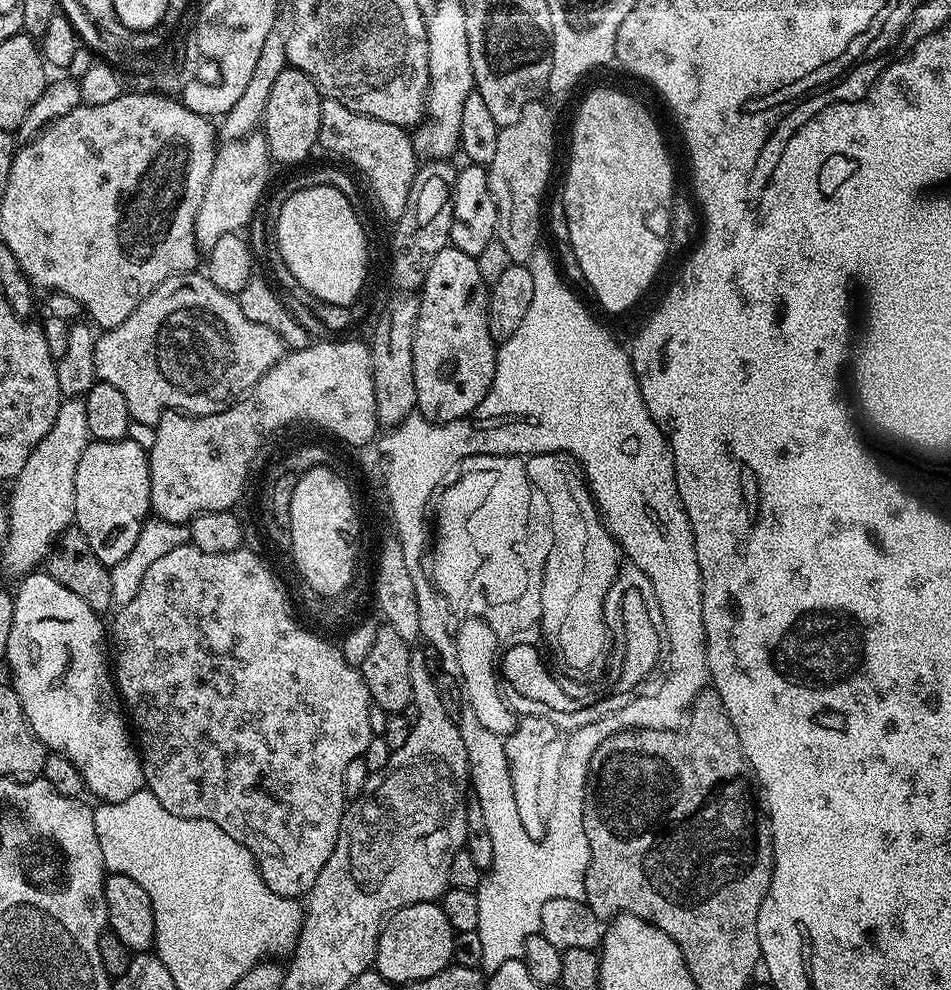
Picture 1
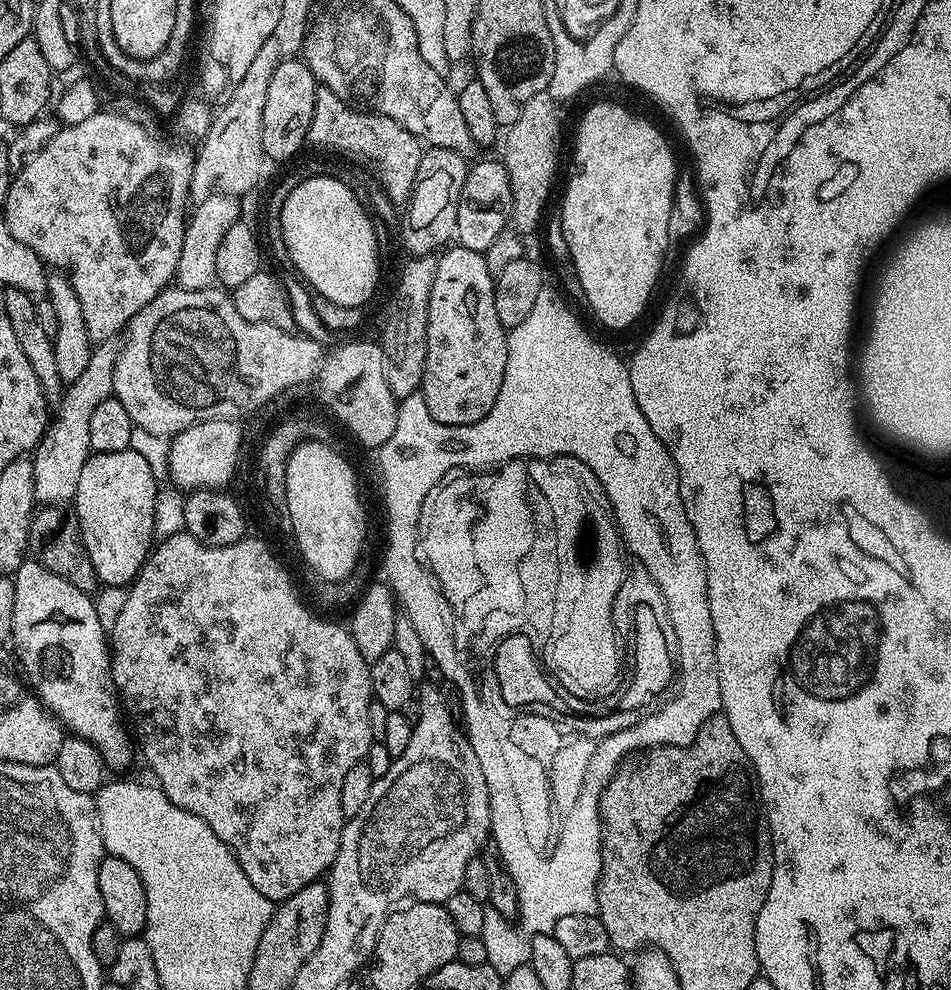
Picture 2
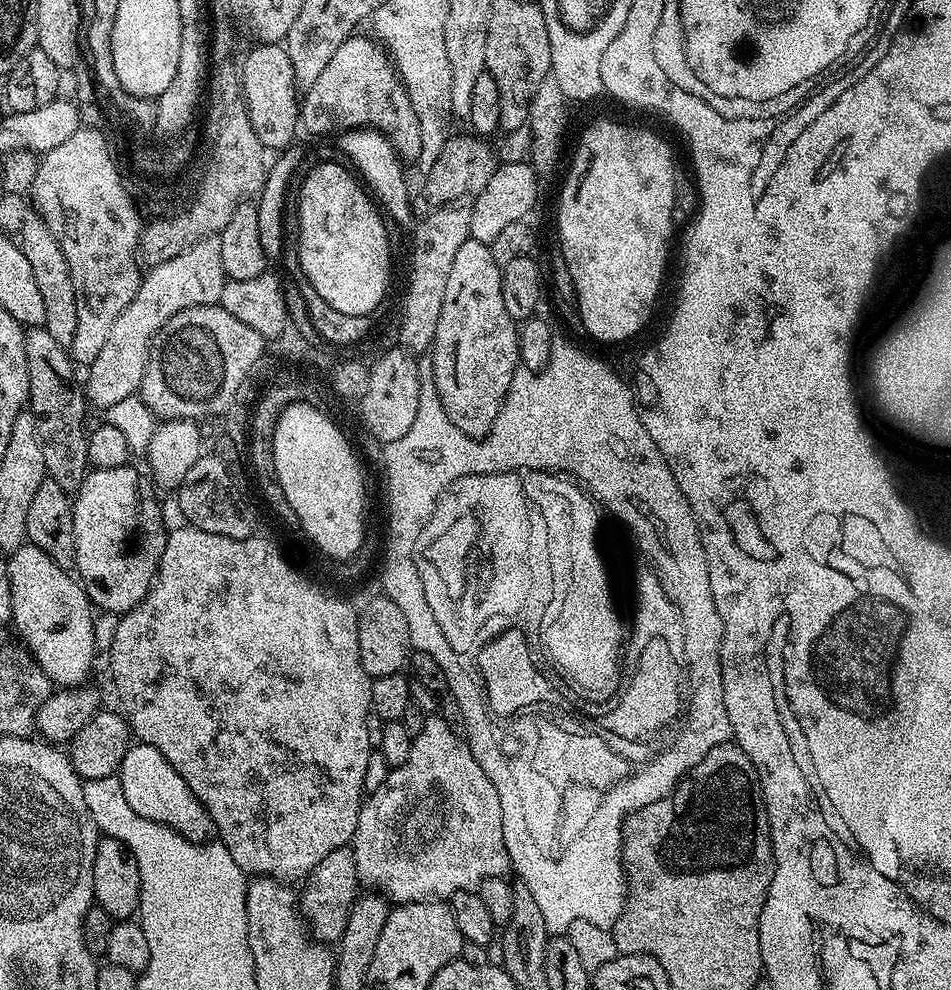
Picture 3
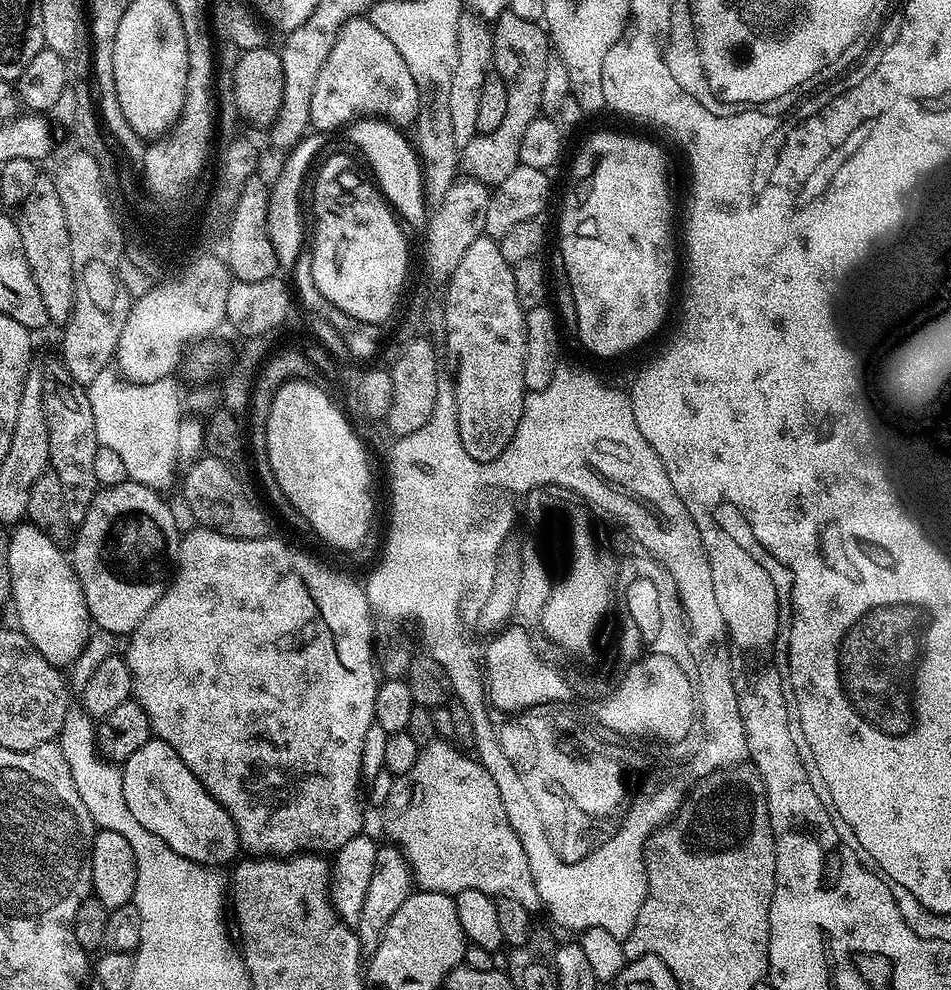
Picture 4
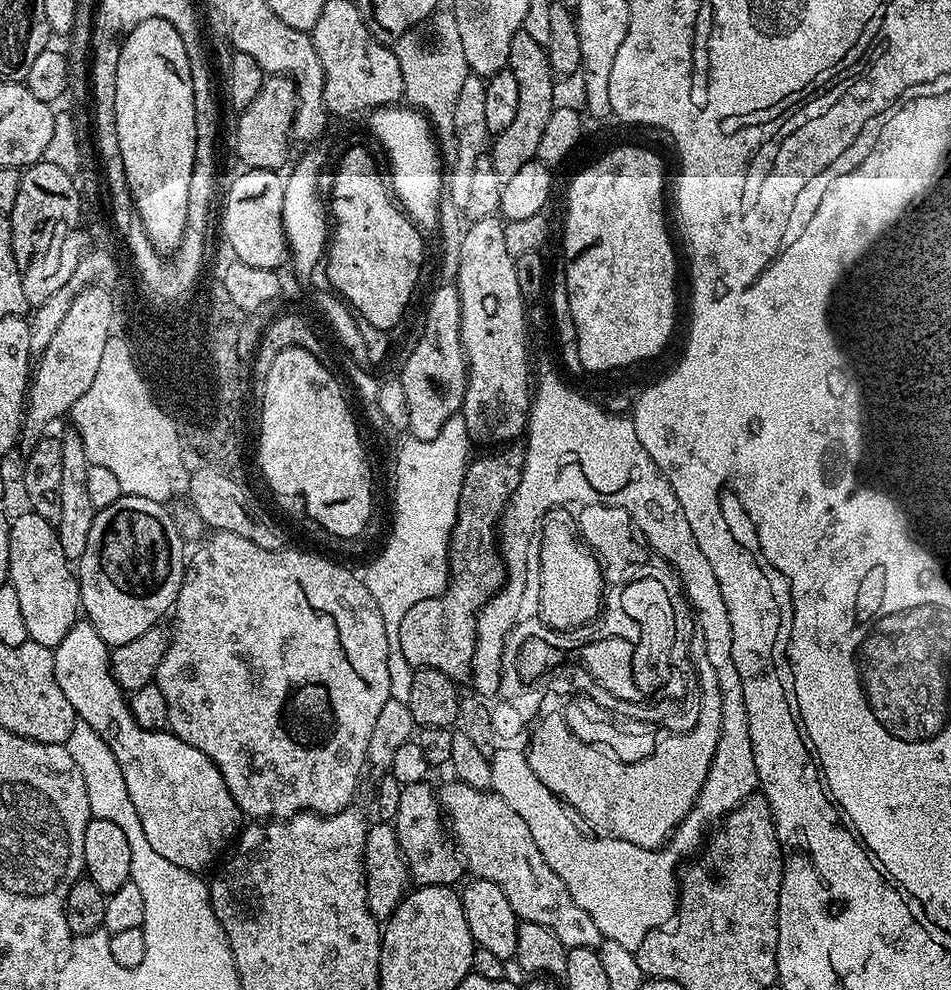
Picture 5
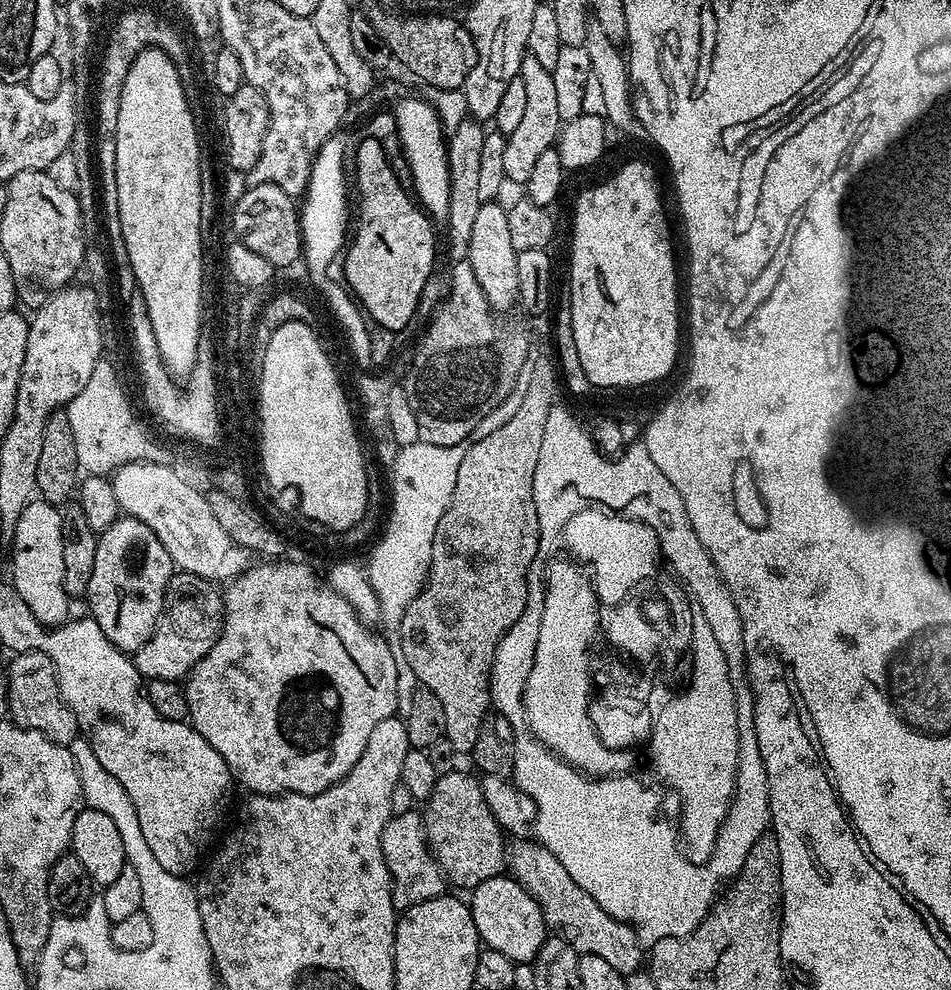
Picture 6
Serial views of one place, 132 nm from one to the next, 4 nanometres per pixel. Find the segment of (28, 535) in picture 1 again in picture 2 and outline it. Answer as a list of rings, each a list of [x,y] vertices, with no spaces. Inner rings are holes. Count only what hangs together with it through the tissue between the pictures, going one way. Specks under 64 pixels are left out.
[[[100,342],[93,347],[89,365],[76,381],[67,385],[55,409],[54,419],[34,449],[34,455],[31,457],[34,466],[32,494],[41,505],[68,504],[76,499],[82,466],[86,466],[88,457],[93,453],[90,446],[90,418],[94,415],[98,402],[113,395],[117,349],[111,348],[110,345],[108,342]]]

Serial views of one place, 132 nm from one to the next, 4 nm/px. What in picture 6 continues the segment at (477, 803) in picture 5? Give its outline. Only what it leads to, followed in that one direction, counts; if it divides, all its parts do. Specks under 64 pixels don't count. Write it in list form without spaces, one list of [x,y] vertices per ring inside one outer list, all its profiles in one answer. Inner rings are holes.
[[[532,838],[513,839],[506,852],[506,864],[516,881],[529,892],[534,902],[538,902],[549,929],[570,942],[581,956],[598,954],[598,958],[606,958],[614,970],[625,974],[641,971],[642,941],[636,935],[636,929],[606,914],[606,910],[602,910],[602,906],[598,906],[598,902],[594,902],[594,898],[590,898],[570,874],[566,874],[566,866],[562,866],[562,862],[558,862],[543,844]]]

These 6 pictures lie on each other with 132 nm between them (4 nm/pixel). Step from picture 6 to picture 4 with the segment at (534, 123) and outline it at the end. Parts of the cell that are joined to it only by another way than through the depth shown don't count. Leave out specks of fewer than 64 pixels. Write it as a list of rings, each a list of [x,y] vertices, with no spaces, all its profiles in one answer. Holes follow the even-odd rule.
[[[506,11],[492,28],[492,62],[494,71],[506,82],[506,114],[498,130],[481,132],[462,149],[462,168],[483,184],[501,184],[520,162],[520,143],[526,126],[542,112],[542,77],[550,55],[550,37],[537,22],[526,22],[518,14]]]

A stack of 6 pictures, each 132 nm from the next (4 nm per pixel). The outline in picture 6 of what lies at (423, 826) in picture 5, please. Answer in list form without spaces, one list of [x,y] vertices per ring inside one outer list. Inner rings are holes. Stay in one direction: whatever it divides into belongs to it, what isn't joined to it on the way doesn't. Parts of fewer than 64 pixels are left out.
[[[457,770],[436,777],[434,794],[423,809],[424,834],[441,872],[460,888],[477,888],[486,878],[501,875],[506,868],[506,833],[495,820],[483,798],[481,781],[470,773]]]

